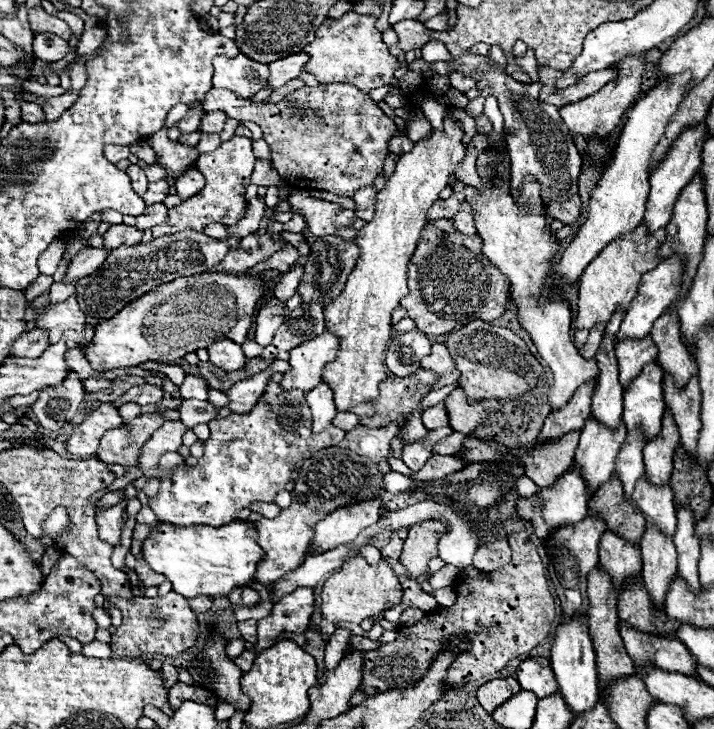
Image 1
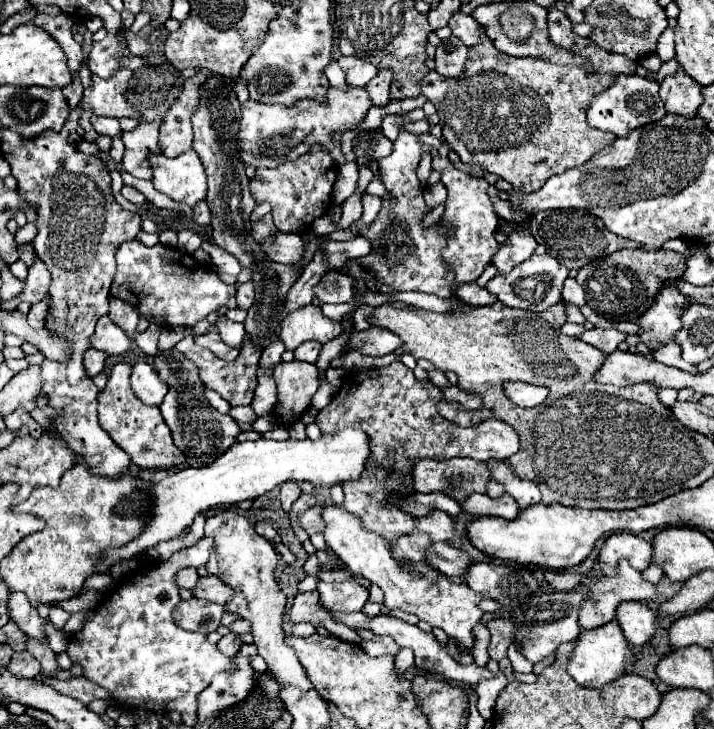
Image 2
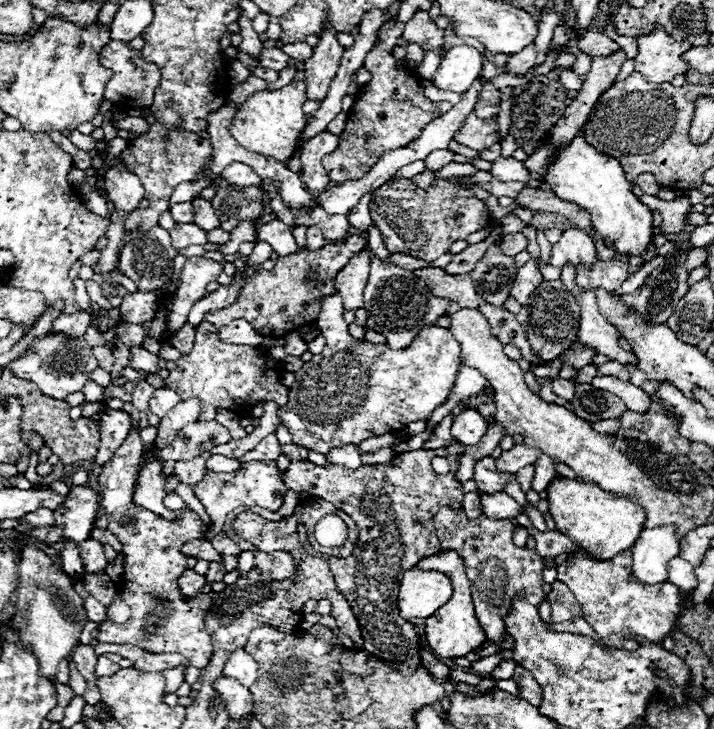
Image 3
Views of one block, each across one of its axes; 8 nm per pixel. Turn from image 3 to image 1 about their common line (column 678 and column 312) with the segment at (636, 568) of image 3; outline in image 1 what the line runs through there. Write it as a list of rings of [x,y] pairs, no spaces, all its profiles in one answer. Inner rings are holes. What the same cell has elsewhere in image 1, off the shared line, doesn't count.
[[[376,498],[342,506],[342,510],[328,514],[324,520],[316,524],[316,534],[308,554],[312,554],[314,550],[326,552],[328,548],[354,542],[356,536],[364,528],[376,524],[378,518],[380,518],[380,500]]]

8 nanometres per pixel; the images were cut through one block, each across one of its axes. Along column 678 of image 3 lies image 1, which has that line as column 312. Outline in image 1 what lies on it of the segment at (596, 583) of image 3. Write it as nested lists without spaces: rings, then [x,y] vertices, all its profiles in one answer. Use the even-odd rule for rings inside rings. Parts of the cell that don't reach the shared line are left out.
[[[300,588],[284,596],[278,602],[278,606],[272,606],[272,612],[266,618],[258,620],[258,640],[254,644],[254,650],[242,652],[236,658],[236,666],[242,672],[248,672],[254,656],[262,650],[268,650],[278,636],[286,632],[288,634],[306,632],[312,610],[314,610],[314,590],[312,588]]]

